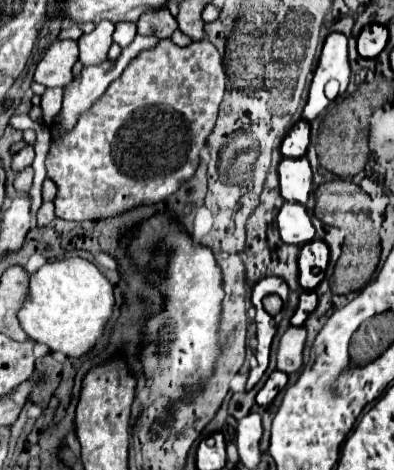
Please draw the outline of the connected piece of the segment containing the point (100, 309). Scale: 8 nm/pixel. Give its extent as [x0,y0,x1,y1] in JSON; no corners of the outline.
[18,257,114,357]

